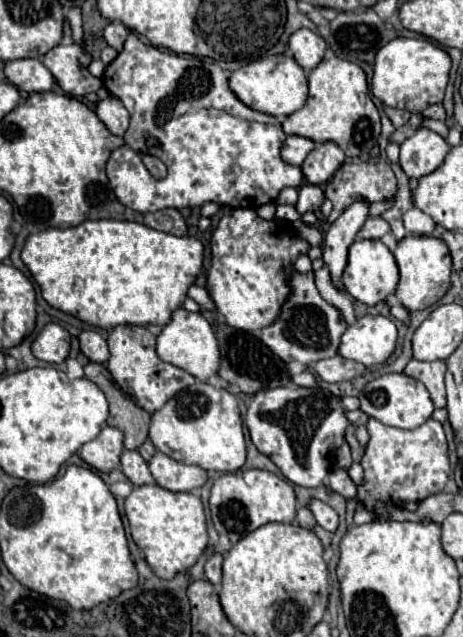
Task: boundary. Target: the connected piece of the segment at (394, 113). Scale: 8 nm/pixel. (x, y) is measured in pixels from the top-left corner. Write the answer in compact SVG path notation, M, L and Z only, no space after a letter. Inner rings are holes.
M384 108L384 112L386 112L386 116L392 120L394 128L400 128L400 126L406 124L408 118L410 118L410 112L408 112L408 110L400 110L400 108Z

